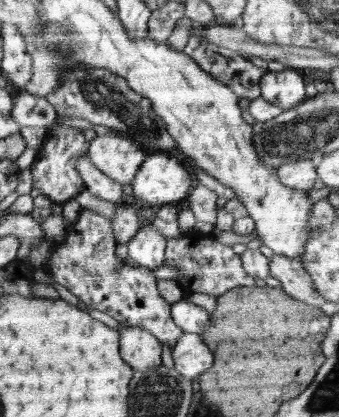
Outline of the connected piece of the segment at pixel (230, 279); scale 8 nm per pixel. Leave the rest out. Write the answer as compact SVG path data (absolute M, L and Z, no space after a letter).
M192 229L184 234L178 233L175 238L166 236L164 264L173 265L179 271L179 278L176 280L180 282L182 290L220 296L230 289L250 287L256 283L256 278L246 273L240 256L232 248L218 242L213 235L205 235Z

